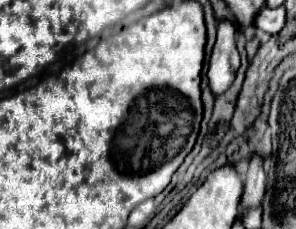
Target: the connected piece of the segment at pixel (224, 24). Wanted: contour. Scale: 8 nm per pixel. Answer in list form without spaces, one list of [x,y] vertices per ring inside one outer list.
[[[218,20],[218,40],[212,50],[208,78],[210,88],[218,96],[222,94],[234,80],[236,70],[240,68],[240,56],[236,50],[236,26],[230,20]]]

